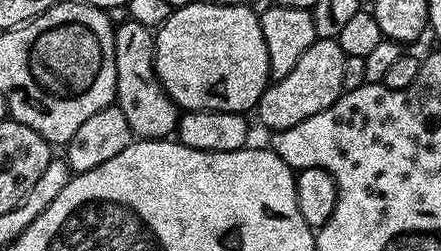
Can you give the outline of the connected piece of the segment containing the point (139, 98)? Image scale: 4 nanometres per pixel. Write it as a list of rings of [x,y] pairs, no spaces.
[[[128,20],[122,21],[122,26],[118,25],[113,32],[113,39],[115,40],[115,76],[117,77],[117,96],[115,99],[116,105],[120,106],[123,116],[127,116],[127,124],[133,129],[134,135],[141,140],[165,140],[176,131],[177,120],[179,117],[179,108],[177,105],[170,100],[169,93],[163,88],[163,84],[157,79],[157,73],[153,67],[153,44],[155,41],[154,31],[149,30],[143,24],[135,24]]]

